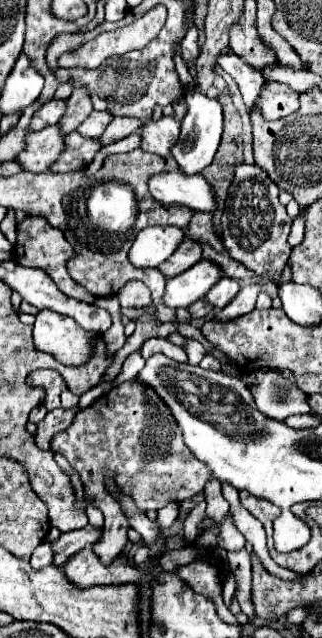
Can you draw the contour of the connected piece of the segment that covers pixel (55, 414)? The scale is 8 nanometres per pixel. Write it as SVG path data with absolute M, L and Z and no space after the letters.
M81 407L77 409L53 409L45 415L45 419L39 423L37 429L37 437L35 443L39 449L49 449L49 437L53 437L53 433L59 433L61 429L69 427L69 421L73 421L75 413L79 413Z

